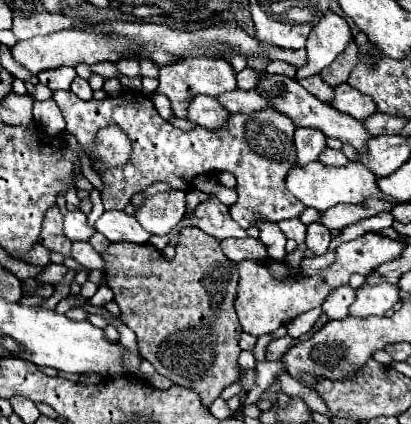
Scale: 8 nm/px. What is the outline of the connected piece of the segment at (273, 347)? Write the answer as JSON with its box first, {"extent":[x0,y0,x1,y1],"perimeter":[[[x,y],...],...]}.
{"extent":[266,336,298,362],"perimeter":[[[284,336],[280,340],[272,340],[268,344],[268,348],[266,348],[266,360],[274,360],[274,362],[280,360],[288,352],[288,348],[292,348],[294,344],[298,344],[298,340],[292,338],[292,336]]]}

